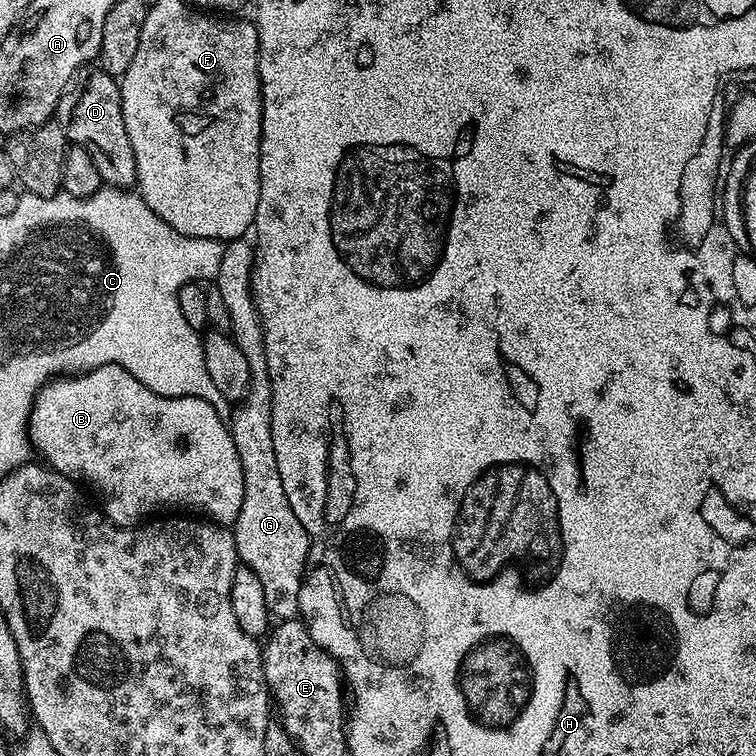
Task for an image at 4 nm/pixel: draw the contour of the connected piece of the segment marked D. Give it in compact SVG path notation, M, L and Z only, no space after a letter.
M85 66L79 68L68 80L64 93L56 107L54 117L57 124L62 126L69 145L84 148L86 154L98 166L98 174L105 185L128 190L136 184L136 163L134 162L134 150L130 146L130 138L126 134L126 122L122 118L122 106L120 105L119 83L108 72L103 72L98 66Z

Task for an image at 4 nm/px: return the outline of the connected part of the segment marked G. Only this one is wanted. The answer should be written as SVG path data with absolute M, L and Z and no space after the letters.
M243 237L229 240L224 245L221 266L214 277L214 286L226 301L230 313L230 335L242 350L250 366L250 386L235 405L230 416L230 431L234 438L234 450L242 462L242 510L234 525L236 554L243 567L254 570L262 582L269 617L295 620L300 615L298 590L302 586L304 565L308 563L308 531L298 522L298 514L282 490L282 474L278 474L278 458L274 458L272 437L272 383L266 366L264 327L252 301L250 281L255 260L253 245Z

